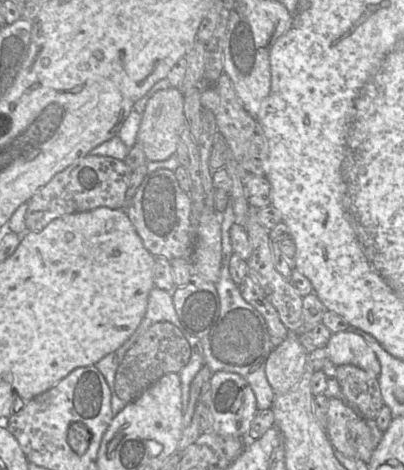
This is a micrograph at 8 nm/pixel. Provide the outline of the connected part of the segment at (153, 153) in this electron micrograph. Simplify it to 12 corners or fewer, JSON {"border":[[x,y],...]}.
{"border":[[160,90],[137,133],[147,162],[176,153],[184,95]]}

